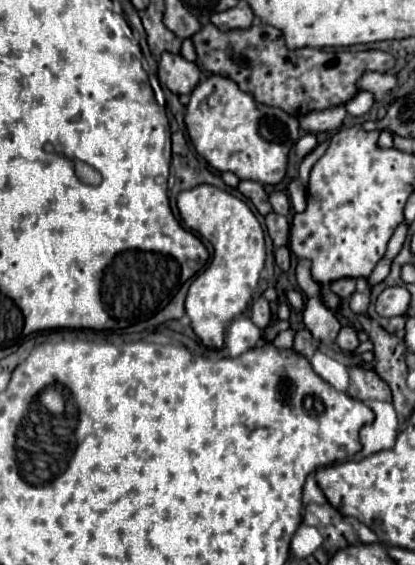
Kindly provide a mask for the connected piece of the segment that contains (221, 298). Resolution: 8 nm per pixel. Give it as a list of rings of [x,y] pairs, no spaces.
[[[198,185],[194,189],[182,191],[178,195],[178,211],[184,225],[208,239],[214,247],[212,263],[192,281],[188,289],[184,303],[186,315],[190,317],[192,331],[204,347],[222,349],[226,325],[248,307],[252,291],[258,285],[266,259],[264,233],[258,219],[244,201],[214,185]]]

